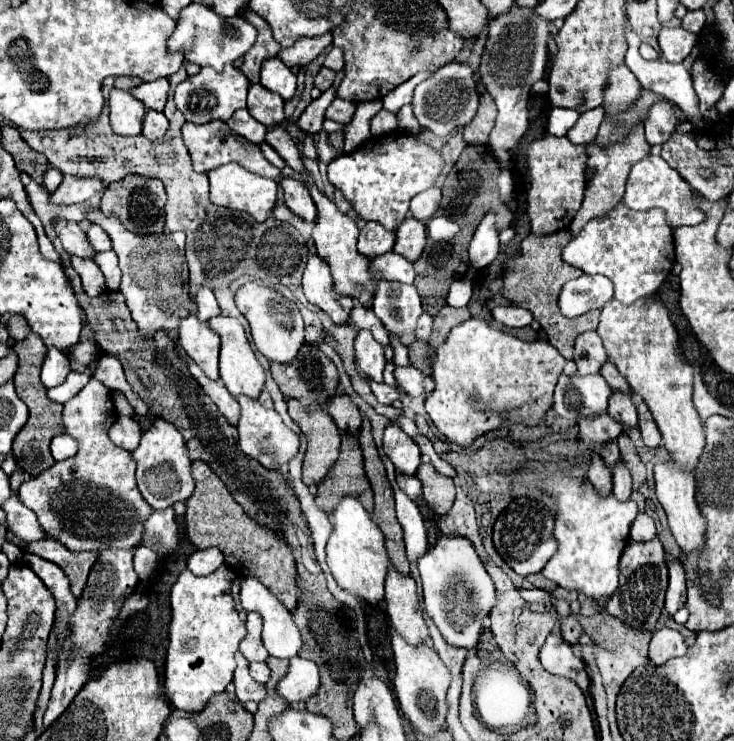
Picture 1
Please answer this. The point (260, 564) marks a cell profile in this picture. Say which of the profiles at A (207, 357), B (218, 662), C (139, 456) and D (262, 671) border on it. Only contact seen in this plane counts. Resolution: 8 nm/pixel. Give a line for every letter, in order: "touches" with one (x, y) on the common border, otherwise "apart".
A: apart
B: touches (232, 570)
C: touches (194, 480)
D: apart

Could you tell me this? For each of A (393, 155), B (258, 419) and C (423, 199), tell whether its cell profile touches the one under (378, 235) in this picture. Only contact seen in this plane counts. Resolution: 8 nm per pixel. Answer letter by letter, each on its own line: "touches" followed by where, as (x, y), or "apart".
A: touches (381, 225)
B: apart
C: apart

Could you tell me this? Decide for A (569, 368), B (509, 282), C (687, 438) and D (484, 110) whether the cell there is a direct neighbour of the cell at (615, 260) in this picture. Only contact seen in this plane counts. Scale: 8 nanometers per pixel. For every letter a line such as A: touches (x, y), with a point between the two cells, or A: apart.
A: apart
B: touches (567, 261)
C: touches (633, 301)
D: apart

